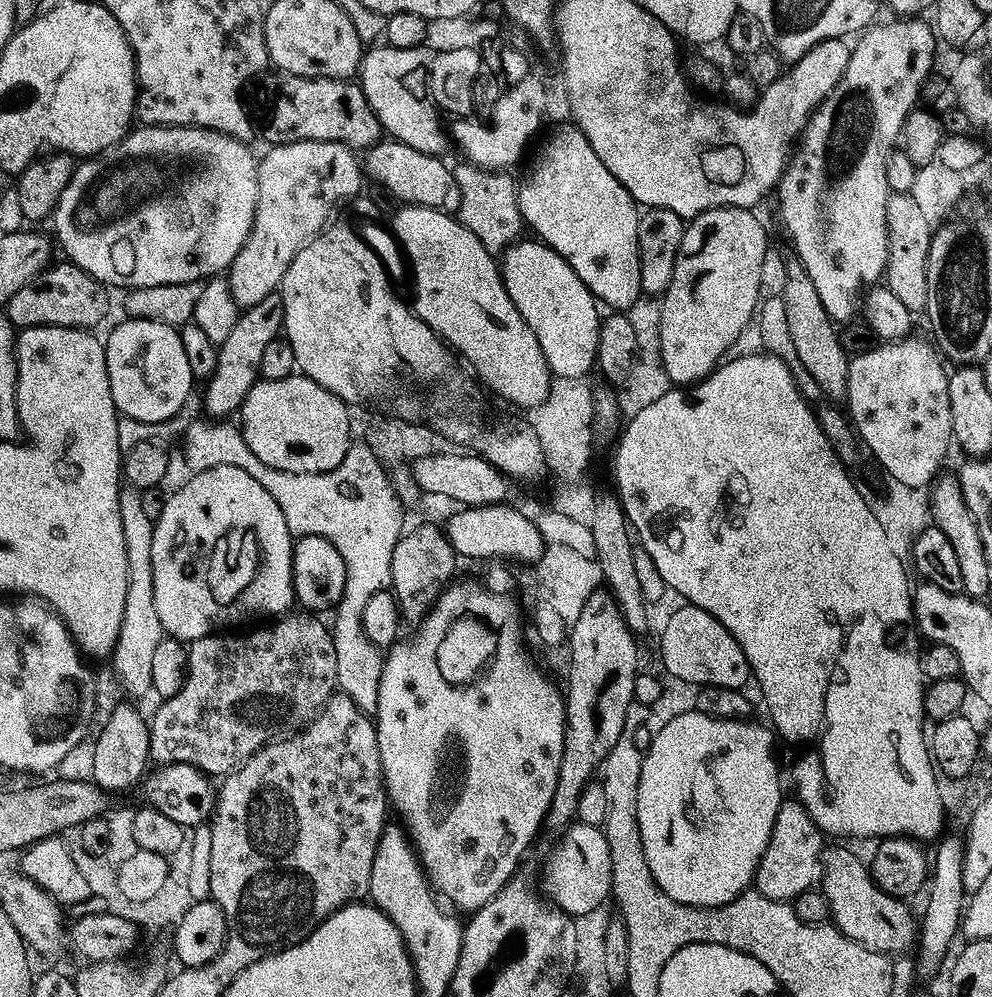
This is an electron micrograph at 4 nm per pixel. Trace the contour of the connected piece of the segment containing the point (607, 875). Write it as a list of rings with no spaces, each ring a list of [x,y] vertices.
[[[573,822],[559,833],[556,849],[548,856],[542,876],[542,892],[557,908],[575,918],[603,905],[612,891],[610,846],[603,831],[594,824]]]

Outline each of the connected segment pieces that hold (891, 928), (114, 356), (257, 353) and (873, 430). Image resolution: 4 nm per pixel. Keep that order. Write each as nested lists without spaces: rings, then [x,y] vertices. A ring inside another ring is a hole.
[[[829,847],[824,853],[824,875],[818,888],[829,906],[831,923],[847,938],[866,946],[872,952],[913,951],[918,940],[918,920],[912,917],[903,899],[888,896],[872,880],[869,865],[848,848]]]
[[[122,320],[106,336],[104,346],[106,374],[110,378],[114,406],[121,417],[160,426],[163,420],[175,418],[194,392],[194,377],[186,360],[182,338],[175,327],[162,321]]]
[[[279,294],[267,296],[260,307],[245,308],[234,322],[234,330],[226,337],[226,342],[218,345],[216,372],[206,380],[208,389],[202,392],[202,408],[209,417],[228,418],[239,413],[244,399],[257,380],[261,379],[262,354],[269,342],[281,335],[284,327],[284,303]]]
[[[905,338],[899,342],[884,342],[880,348],[872,348],[869,352],[864,352],[861,356],[853,355],[848,365],[848,394],[846,397],[846,415],[852,421],[852,427],[856,429],[857,436],[860,437],[863,447],[872,451],[872,456],[888,471],[887,475],[897,479],[905,486],[927,489],[929,485],[937,479],[938,473],[941,471],[940,463],[944,460],[944,455],[948,452],[948,444],[953,443],[952,439],[952,423],[950,422],[950,394],[948,393],[948,377],[949,373],[944,372],[945,365],[942,363],[941,357],[938,355],[937,349],[931,343],[928,344],[924,340],[912,340],[913,338]]]

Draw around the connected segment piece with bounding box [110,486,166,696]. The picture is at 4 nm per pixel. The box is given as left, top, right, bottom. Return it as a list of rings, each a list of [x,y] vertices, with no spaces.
[[[131,486],[121,487],[120,513],[122,514],[122,534],[126,538],[126,566],[128,585],[126,586],[126,610],[122,610],[122,630],[118,634],[116,648],[112,651],[110,663],[120,679],[120,684],[132,696],[149,695],[152,679],[150,661],[158,642],[166,638],[162,622],[158,622],[158,610],[154,607],[154,521],[146,518],[142,511],[141,489]]]

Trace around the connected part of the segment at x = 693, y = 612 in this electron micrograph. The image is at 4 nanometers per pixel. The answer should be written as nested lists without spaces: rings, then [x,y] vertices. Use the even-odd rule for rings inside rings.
[[[689,603],[684,608],[674,612],[666,627],[661,629],[660,636],[662,636],[660,642],[662,664],[672,677],[682,682],[696,684],[695,686],[708,684],[726,686],[727,689],[743,689],[746,686],[744,684],[748,680],[751,681],[751,668],[738,640],[726,630],[726,626],[722,626],[708,611],[702,610],[696,604]]]

